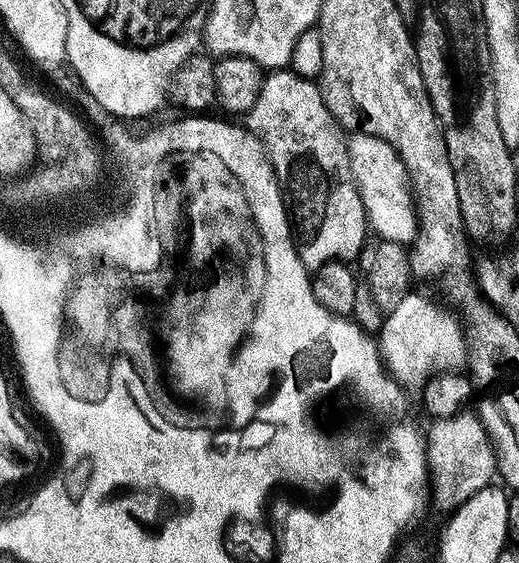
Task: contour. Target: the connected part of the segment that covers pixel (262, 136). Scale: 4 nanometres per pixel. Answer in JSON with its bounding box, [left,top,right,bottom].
[245,70,369,270]

